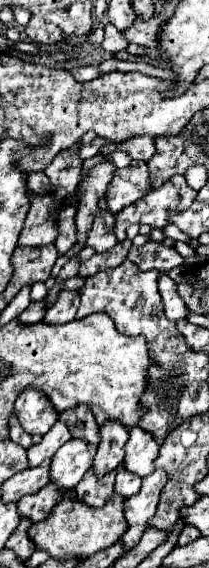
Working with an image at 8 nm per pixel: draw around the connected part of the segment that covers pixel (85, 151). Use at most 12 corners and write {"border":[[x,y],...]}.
{"border":[[96,138],[88,146],[80,146],[82,160],[94,158],[100,154],[108,142],[104,138]]}

